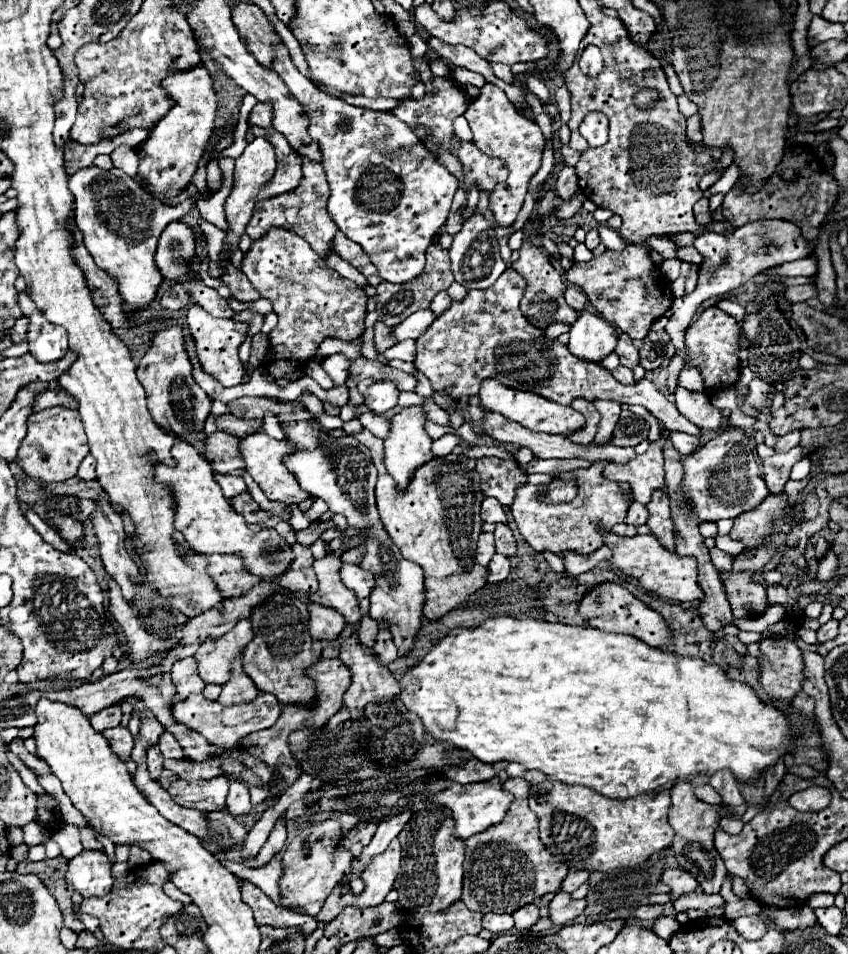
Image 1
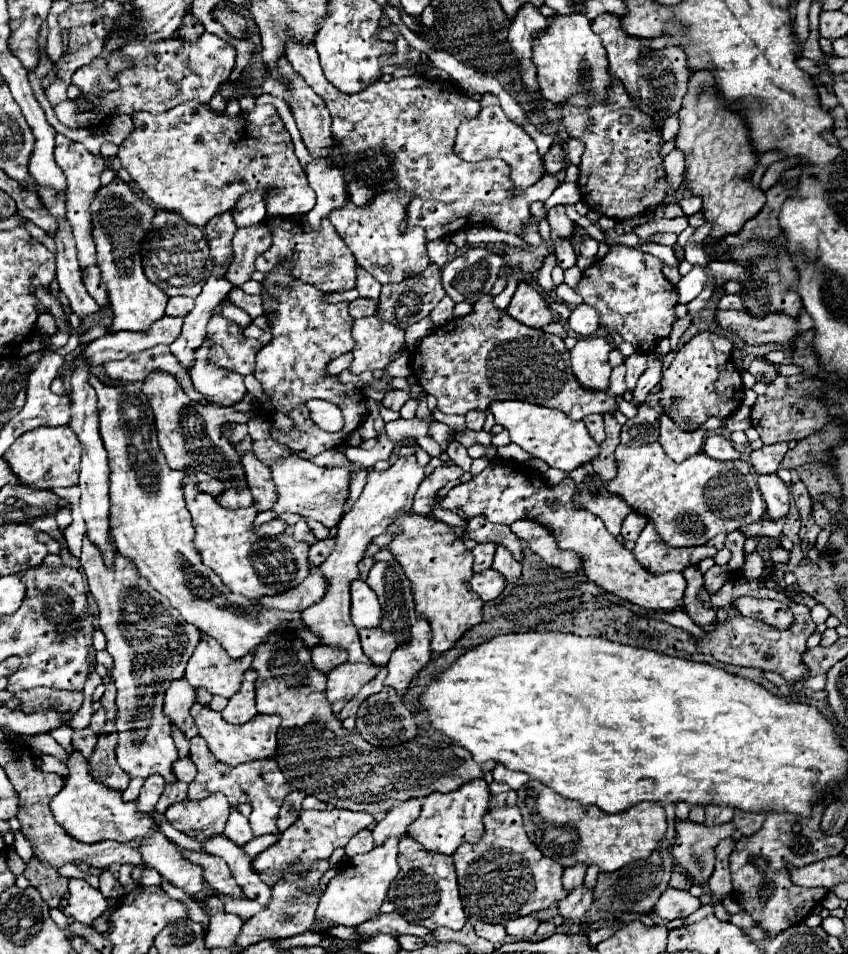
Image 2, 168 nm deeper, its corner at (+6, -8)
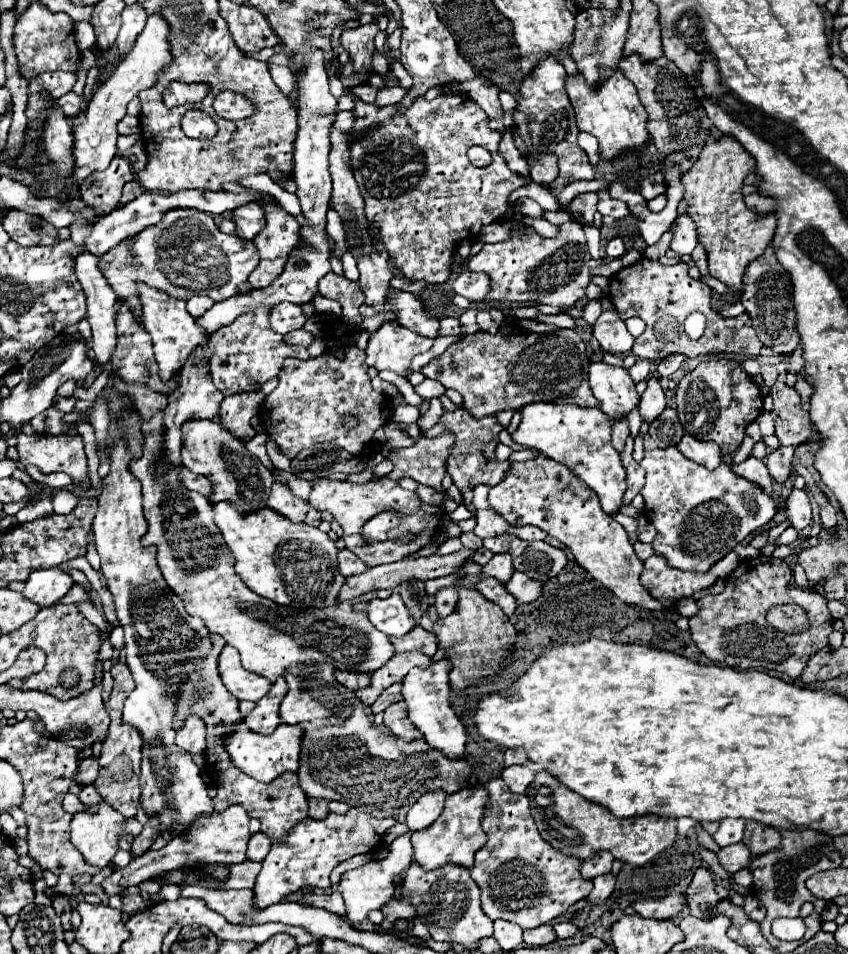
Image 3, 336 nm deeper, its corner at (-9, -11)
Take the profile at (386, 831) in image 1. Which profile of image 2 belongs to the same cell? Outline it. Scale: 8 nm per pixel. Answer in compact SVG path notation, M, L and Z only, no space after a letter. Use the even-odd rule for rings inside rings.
M408 799L408 801L402 801L398 805L394 805L386 813L386 817L376 825L376 829L372 831L374 843L380 845L386 837L402 837L406 833L408 825L418 819L420 809L422 809L420 799Z

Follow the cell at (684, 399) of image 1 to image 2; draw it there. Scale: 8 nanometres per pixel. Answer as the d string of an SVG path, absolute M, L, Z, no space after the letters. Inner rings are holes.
M708 435L706 443L704 443L704 453L712 459L720 459L720 461L736 461L742 455L738 453L738 449L734 449L734 445L724 439L722 435Z

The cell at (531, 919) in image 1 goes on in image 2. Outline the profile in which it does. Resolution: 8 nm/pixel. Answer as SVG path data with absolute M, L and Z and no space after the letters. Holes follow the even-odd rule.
M528 915L528 917L520 917L514 921L506 921L506 933L512 937L528 937L536 933L536 927L540 925L540 921L536 919L536 915Z

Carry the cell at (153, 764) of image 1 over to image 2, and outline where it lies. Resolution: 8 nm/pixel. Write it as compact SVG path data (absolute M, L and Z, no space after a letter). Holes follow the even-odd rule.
M152 775L152 777L148 777L148 779L144 781L142 793L140 793L138 801L136 801L140 813L148 813L148 815L150 815L150 813L154 811L156 803L158 803L162 791L164 791L164 779L162 779L160 775Z

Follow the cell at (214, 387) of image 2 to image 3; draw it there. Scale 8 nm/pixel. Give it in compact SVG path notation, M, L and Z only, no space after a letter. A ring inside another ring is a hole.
M263 390L237 392L225 396L221 400L221 424L229 428L235 438L249 440L251 436L255 436L255 430L249 424L249 420L259 412L263 400L265 400Z

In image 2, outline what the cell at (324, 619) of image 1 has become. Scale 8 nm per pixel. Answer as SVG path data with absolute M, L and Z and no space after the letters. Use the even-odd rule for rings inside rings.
M318 645L312 649L312 663L322 673L330 673L332 669L336 669L336 665L342 665L346 661L348 661L348 653L340 649L332 649L330 645Z

